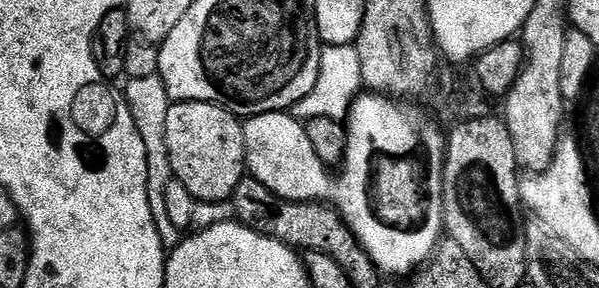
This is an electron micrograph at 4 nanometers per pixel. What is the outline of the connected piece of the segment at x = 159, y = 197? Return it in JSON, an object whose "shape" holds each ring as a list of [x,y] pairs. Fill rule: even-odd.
{"shape":[[[158,75],[153,77],[137,77],[126,81],[124,99],[130,108],[134,124],[145,143],[146,150],[146,188],[149,189],[150,212],[158,234],[163,242],[163,249],[170,252],[176,249],[182,242],[183,236],[180,230],[172,224],[165,207],[165,189],[174,179],[171,161],[169,160],[168,145],[165,144],[165,127],[168,108],[171,105],[164,82]]]}

